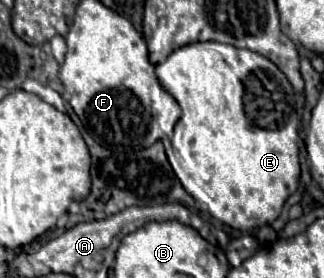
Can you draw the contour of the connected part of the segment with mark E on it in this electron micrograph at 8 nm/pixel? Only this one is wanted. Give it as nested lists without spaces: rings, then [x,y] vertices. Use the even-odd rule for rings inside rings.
[[[195,42],[171,52],[165,62],[157,64],[157,78],[183,110],[171,139],[177,158],[168,159],[184,189],[203,202],[213,218],[231,228],[251,230],[273,222],[285,200],[297,190],[301,174],[295,92],[285,74],[257,52],[219,42]]]

